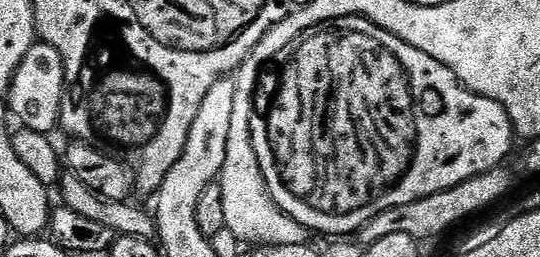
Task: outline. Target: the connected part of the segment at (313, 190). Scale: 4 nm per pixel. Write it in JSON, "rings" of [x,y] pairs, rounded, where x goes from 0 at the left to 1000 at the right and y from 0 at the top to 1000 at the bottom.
{"rings":[[[644,62],[620,82],[619,125],[587,117],[567,136],[548,175],[550,206],[528,249],[528,284],[520,296],[520,346],[513,358],[513,409],[498,436],[491,467],[491,518],[478,525],[472,545],[476,626],[483,650],[485,693],[491,696],[491,743],[513,809],[537,840],[546,864],[570,887],[574,907],[596,903],[613,926],[639,926],[644,903],[661,911],[676,872],[687,864],[711,821],[728,805],[752,802],[776,774],[798,759],[813,759],[820,739],[835,739],[874,685],[907,669],[937,634],[943,588],[950,576],[954,518],[950,479],[943,467],[939,428],[924,397],[900,374],[883,374],[854,323],[839,276],[798,226],[798,210],[783,210],[783,195],[769,195],[754,163],[731,148],[717,117],[694,101],[672,62]]]}

